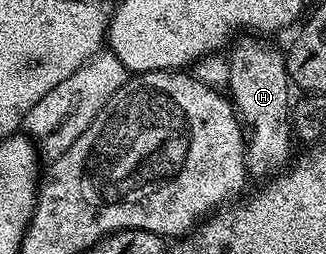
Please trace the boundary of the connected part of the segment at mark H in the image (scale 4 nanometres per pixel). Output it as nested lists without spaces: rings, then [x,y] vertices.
[[[254,35],[251,41],[242,41],[233,46],[234,54],[229,54],[230,79],[228,96],[238,110],[238,116],[246,132],[246,167],[251,178],[270,179],[283,172],[291,164],[290,137],[292,141],[292,82],[286,70],[286,53],[273,45],[273,40]]]

